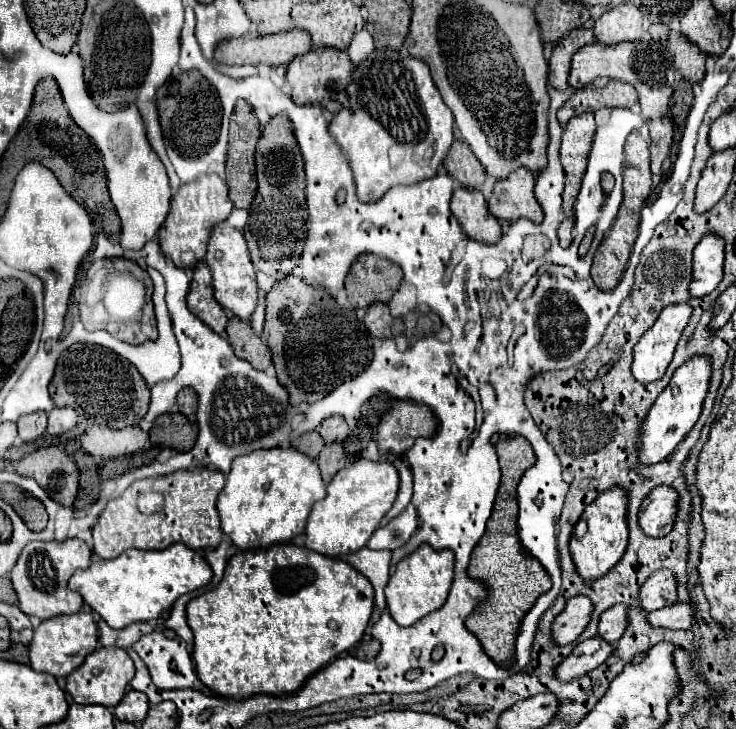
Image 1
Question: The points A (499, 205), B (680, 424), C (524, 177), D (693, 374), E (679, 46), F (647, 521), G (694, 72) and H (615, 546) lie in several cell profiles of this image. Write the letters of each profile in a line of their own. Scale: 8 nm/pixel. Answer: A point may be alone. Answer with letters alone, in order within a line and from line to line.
A C
B D
E G
F
H

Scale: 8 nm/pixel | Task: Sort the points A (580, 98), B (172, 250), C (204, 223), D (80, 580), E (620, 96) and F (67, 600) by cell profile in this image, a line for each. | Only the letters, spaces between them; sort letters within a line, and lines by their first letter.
A E
B C
D
F

